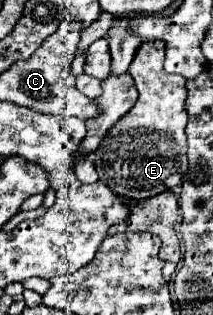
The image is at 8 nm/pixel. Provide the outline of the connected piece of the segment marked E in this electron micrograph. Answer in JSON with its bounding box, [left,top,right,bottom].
[92,40,186,200]

